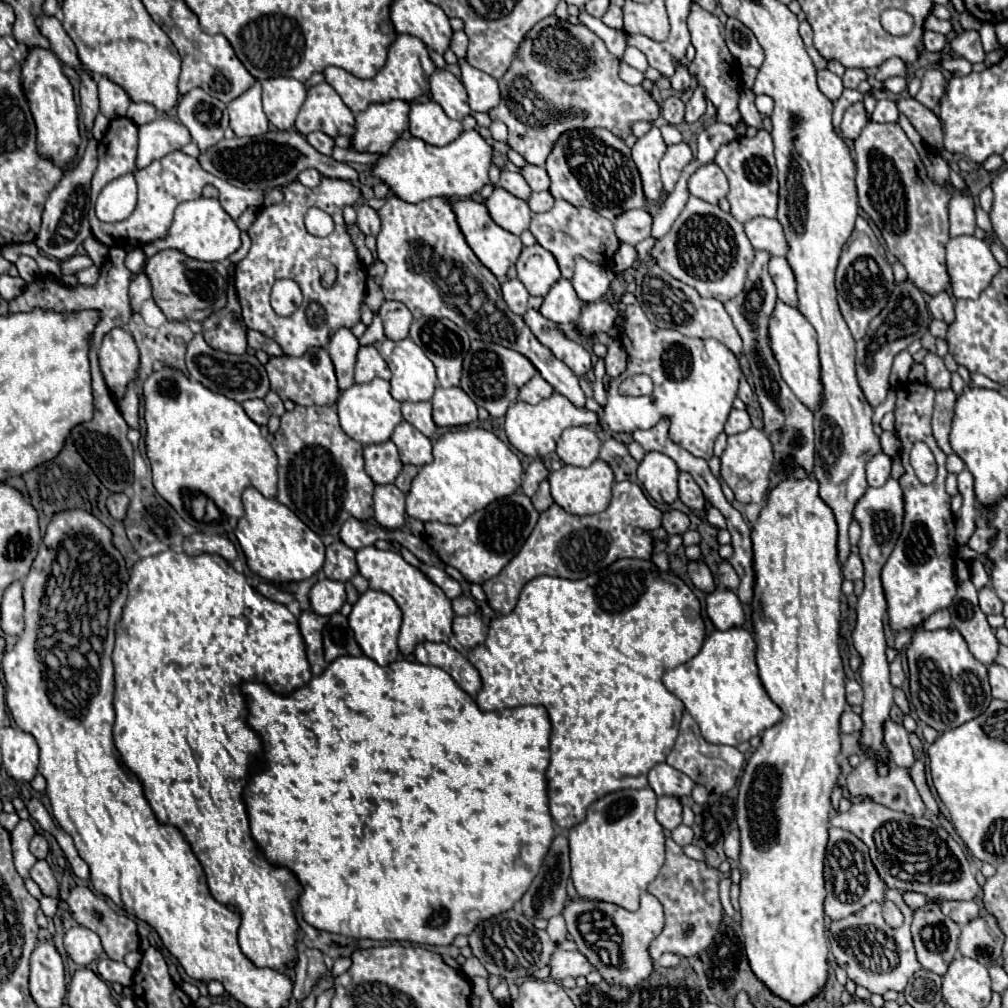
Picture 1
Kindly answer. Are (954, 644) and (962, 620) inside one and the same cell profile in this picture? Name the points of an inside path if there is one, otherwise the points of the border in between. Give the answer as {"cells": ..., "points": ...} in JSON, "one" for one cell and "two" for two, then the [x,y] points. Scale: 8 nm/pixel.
{"cells":"two","points":[[952,627],[961,632],[969,647],[969,652],[979,662],[986,665]]}

